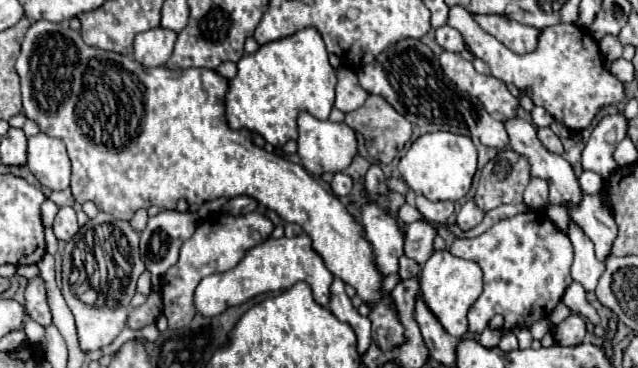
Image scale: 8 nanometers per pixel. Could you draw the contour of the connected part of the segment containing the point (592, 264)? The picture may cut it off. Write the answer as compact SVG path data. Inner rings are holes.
M569 221L569 229L567 229L567 237L573 243L575 249L575 261L571 267L571 277L573 281L581 283L587 291L595 291L599 277L605 271L605 263L601 263L595 253L593 253L593 243L591 239L583 233L583 229L579 225L575 225L573 221Z

